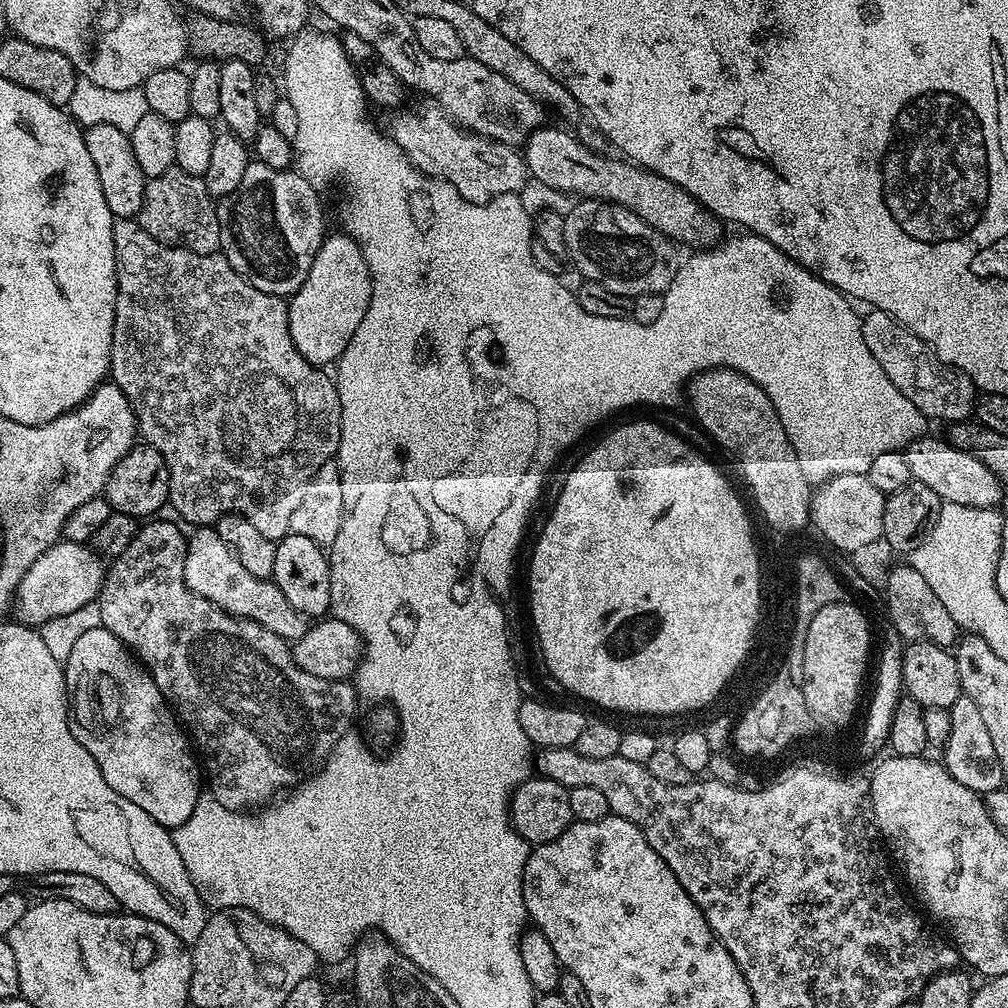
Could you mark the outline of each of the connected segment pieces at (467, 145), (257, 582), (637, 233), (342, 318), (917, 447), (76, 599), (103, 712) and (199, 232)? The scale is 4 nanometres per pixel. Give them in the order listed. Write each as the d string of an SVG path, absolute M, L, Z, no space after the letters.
M435 106L416 108L413 112L400 112L392 120L390 135L392 141L406 154L406 158L422 174L432 176L436 180L445 180L462 198L475 204L485 204L486 201L501 196L507 192L523 193L524 183L529 183L528 167L524 164L523 155L513 145L499 144L486 139L455 124L444 111Z
M200 526L193 532L196 533L187 537L184 577L186 586L194 590L194 594L202 594L202 598L214 602L214 606L218 606L229 616L258 622L258 626L266 626L266 630L278 634L278 638L289 642L302 638L306 617L298 610L294 610L290 602L286 602L282 590L278 590L272 579L254 578L254 574L250 574L250 570L246 570L242 562L238 562L230 546L226 546L226 542L218 538L215 527Z
M585 199L573 204L576 205L567 209L564 217L567 259L576 263L585 281L601 284L606 290L629 298L667 290L678 267L673 241L621 204Z
M347 234L329 235L321 244L314 258L314 266L310 266L310 274L306 274L306 282L288 300L288 330L298 354L317 366L332 366L346 350L350 338L354 338L354 330L358 330L362 318L366 318L366 310L370 306L372 293L372 275L366 266L366 258L355 240Z
M931 434L919 436L903 449L906 463L910 465L913 480L922 482L922 486L930 486L934 494L944 504L957 504L971 508L996 508L999 505L1002 485L998 477L972 452L963 452L948 443L947 439Z
M61 539L50 545L26 570L22 582L16 588L15 619L21 624L41 626L52 618L71 614L99 597L105 575L105 561L88 544L75 544Z
M103 626L83 634L63 665L72 733L78 742L82 742L82 746L86 746L86 750L90 750L94 762L98 762L98 770L102 770L102 778L106 778L110 785L110 790L118 790L122 798L127 798L129 802L134 802L134 806L146 810L146 814L150 814L150 818L154 818L154 822L162 827L171 830L182 826L190 814L194 814L194 806L198 806L198 798L202 794L202 768L185 729L178 723L148 669L129 652L118 637L110 634L110 630Z
M173 166L169 172L151 177L145 183L138 222L150 238L169 248L184 248L194 254L215 256L221 251L217 201L206 190L203 179Z

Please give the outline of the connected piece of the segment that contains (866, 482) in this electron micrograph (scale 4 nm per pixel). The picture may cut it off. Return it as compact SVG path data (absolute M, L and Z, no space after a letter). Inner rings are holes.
M838 474L825 480L812 493L811 523L840 552L862 552L861 544L881 539L882 516L886 514L886 497L866 474Z

